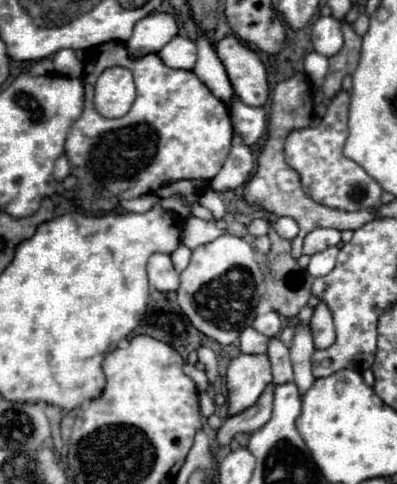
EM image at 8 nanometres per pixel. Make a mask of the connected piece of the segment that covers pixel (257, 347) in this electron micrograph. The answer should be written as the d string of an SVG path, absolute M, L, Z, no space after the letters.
M246 327L242 333L240 333L240 351L242 353L248 353L248 355L260 355L260 353L266 353L268 349L268 337L258 333L256 329L252 327Z

